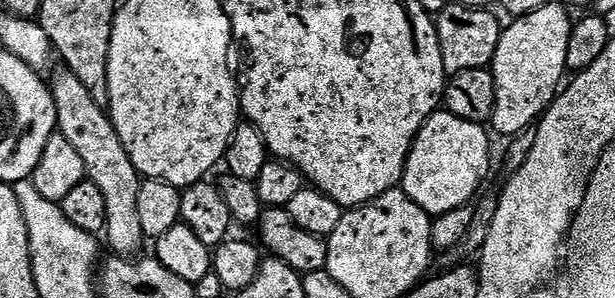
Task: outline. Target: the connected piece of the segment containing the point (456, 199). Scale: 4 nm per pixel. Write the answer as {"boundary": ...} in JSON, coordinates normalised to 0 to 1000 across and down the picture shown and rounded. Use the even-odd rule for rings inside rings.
{"boundary":[[[714,366],[706,376],[702,393],[696,393],[696,406],[689,406],[689,419],[683,433],[683,446],[673,463],[673,480],[667,493],[667,520],[660,534],[660,564],[654,584],[654,607],[650,634],[670,674],[676,674],[676,688],[683,688],[683,701],[689,701],[693,718],[701,728],[711,728],[728,715],[732,705],[748,701],[751,691],[766,678],[771,651],[784,628],[784,611],[790,601],[790,584],[797,574],[797,466],[790,456],[792,430],[780,413],[769,413],[767,406],[751,403],[737,369]]]}

